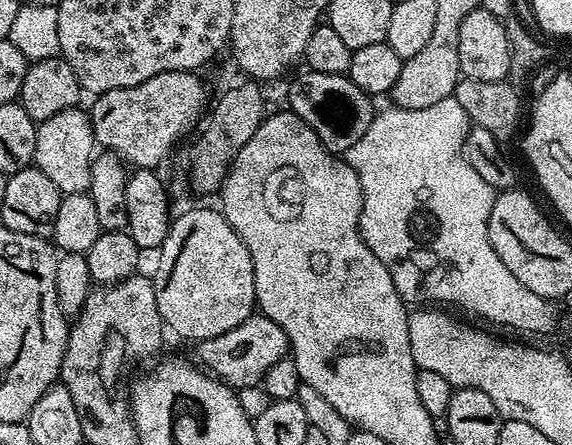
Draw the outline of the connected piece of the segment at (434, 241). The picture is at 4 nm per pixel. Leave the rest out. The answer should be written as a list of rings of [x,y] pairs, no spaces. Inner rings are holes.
[[[454,95],[441,99],[441,103],[433,103],[433,107],[421,107],[420,109],[387,107],[384,113],[383,110],[376,112],[373,123],[369,123],[369,131],[365,131],[365,135],[361,135],[361,139],[357,139],[355,146],[347,150],[345,154],[345,159],[351,164],[353,171],[357,171],[357,179],[361,179],[363,206],[361,207],[359,230],[369,251],[373,251],[373,255],[377,255],[377,259],[381,259],[381,263],[387,265],[389,275],[404,302],[423,301],[419,303],[438,303],[443,307],[460,305],[461,308],[468,309],[469,312],[476,313],[477,316],[484,317],[485,320],[492,321],[495,325],[508,325],[509,328],[516,329],[519,333],[547,333],[555,325],[555,309],[551,306],[554,304],[548,298],[533,295],[533,291],[529,291],[525,283],[519,282],[517,275],[513,275],[513,271],[509,271],[509,267],[501,263],[497,251],[493,251],[489,243],[489,211],[493,211],[497,190],[489,183],[485,183],[485,179],[481,179],[481,175],[477,175],[477,171],[469,167],[469,163],[462,155],[463,141],[467,138],[468,128],[469,122],[465,111],[461,103],[457,103]]]

